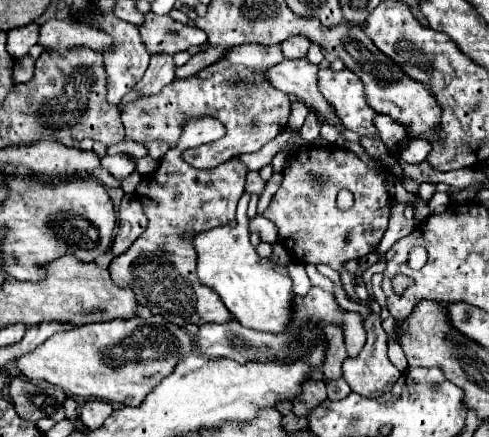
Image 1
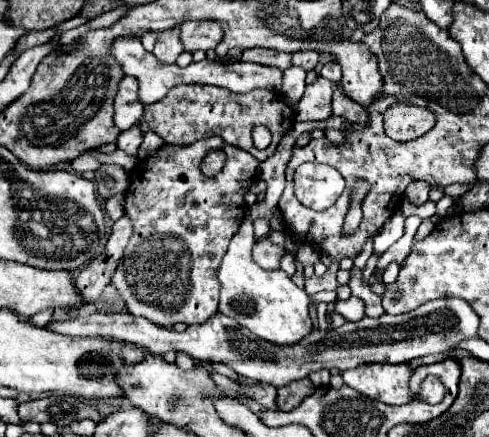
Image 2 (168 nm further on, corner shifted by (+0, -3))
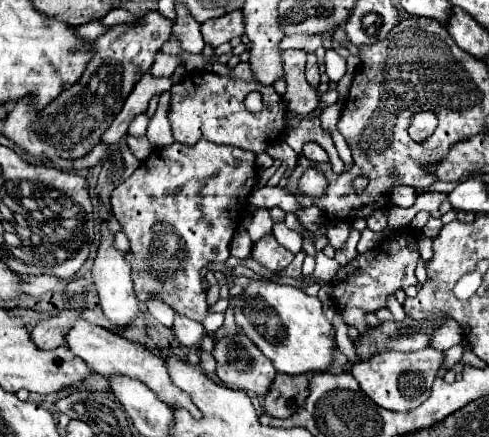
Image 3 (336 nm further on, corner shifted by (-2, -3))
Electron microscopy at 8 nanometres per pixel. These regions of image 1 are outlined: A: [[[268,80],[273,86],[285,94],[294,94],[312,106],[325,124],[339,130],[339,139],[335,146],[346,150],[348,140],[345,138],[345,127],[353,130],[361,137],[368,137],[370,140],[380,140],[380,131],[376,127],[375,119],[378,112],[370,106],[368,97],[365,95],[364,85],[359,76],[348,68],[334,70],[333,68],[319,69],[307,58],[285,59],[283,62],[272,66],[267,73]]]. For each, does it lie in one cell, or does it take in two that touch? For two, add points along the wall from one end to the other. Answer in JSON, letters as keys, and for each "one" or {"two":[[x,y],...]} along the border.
{"A":{"two":[[320,69],[317,72],[318,90],[335,110],[336,116],[346,126]]}}

